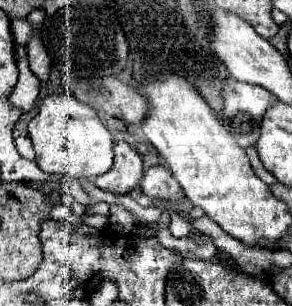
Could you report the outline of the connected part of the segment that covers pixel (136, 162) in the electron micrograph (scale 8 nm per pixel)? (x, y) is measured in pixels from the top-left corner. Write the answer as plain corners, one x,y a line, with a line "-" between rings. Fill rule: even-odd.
119,140
115,144
115,164
109,172
95,178
95,184
101,190
127,194
131,188
139,186
143,176
143,160
137,150
133,150
127,142

